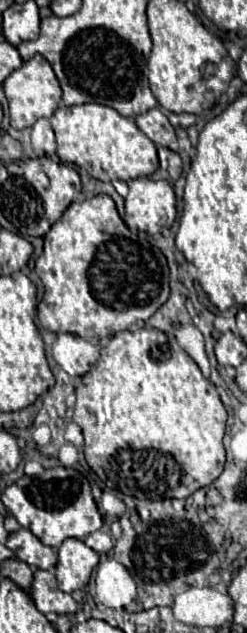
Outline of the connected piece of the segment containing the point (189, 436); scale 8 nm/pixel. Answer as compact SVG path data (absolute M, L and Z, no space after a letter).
M137 329L137 331L121 331L115 333L109 343L101 349L101 359L97 363L97 367L82 378L82 383L75 387L75 415L73 421L81 427L83 437L85 437L85 459L89 463L89 467L97 473L97 477L109 487L109 489L117 489L123 495L131 495L137 499L153 499L153 501L161 501L167 497L173 499L185 499L189 495L193 495L197 489L211 485L223 471L225 465L225 449L223 449L223 433L225 433L225 421L227 421L227 409L219 399L219 393L215 389L215 385L203 377L199 365L189 357L189 353L185 349L179 347L179 343L175 341L175 337L171 339L167 333L159 331L159 329Z

